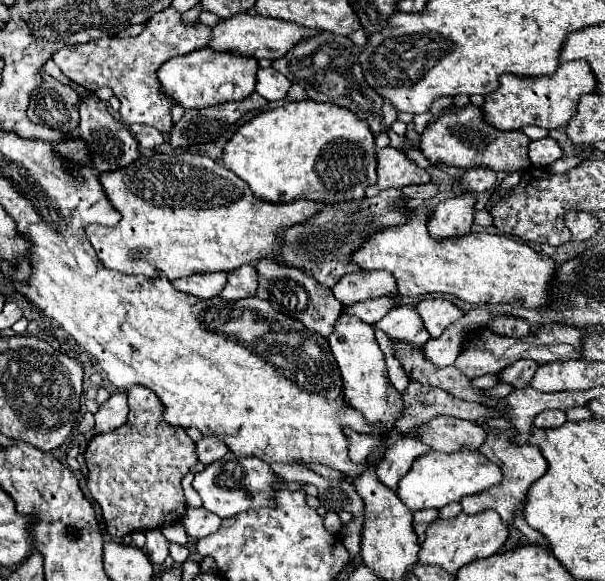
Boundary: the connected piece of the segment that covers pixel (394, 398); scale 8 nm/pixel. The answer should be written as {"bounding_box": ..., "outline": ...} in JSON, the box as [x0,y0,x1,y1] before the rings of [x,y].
{"bounding_box":[327,313,403,431],"outline":[[[343,313],[333,327],[333,333],[327,337],[329,347],[335,355],[335,361],[341,369],[341,377],[343,377],[343,395],[345,401],[359,409],[365,419],[369,423],[381,423],[387,431],[393,427],[395,419],[401,415],[403,411],[403,401],[401,401],[401,393],[393,387],[393,383],[387,377],[387,369],[385,369],[385,357],[383,351],[379,349],[377,341],[375,341],[375,331],[369,323]]]}

